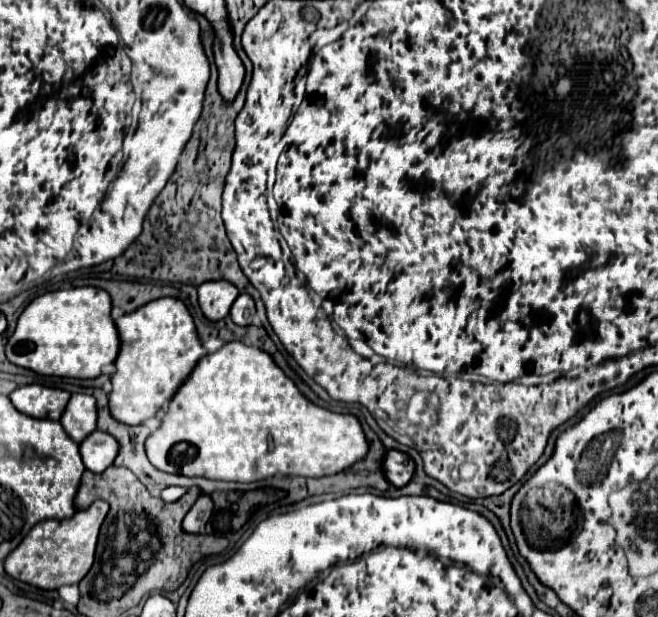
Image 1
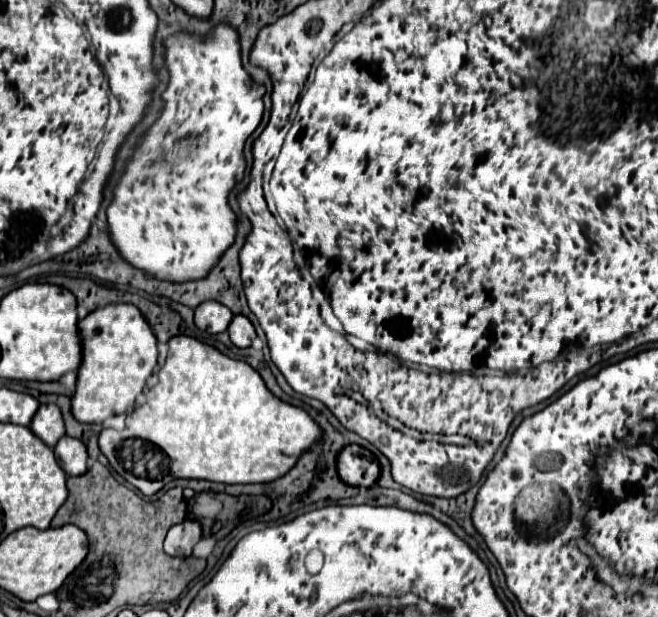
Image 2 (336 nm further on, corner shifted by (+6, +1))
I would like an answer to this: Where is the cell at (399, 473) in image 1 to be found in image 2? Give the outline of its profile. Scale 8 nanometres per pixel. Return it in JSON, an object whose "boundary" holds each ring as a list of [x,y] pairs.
{"boundary":[[[347,445],[337,457],[339,477],[355,487],[371,487],[381,475],[381,467],[371,451],[359,445]]]}

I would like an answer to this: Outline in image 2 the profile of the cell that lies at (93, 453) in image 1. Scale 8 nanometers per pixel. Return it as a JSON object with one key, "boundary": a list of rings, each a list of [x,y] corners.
{"boundary":[[[63,437],[55,445],[55,457],[59,459],[63,471],[67,475],[83,475],[87,473],[87,449],[79,439],[73,437]]]}

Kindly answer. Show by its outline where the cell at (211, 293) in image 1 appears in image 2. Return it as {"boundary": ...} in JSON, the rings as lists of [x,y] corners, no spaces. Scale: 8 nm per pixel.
{"boundary":[[[203,301],[195,309],[195,325],[207,333],[221,333],[227,329],[233,313],[219,301]]]}

